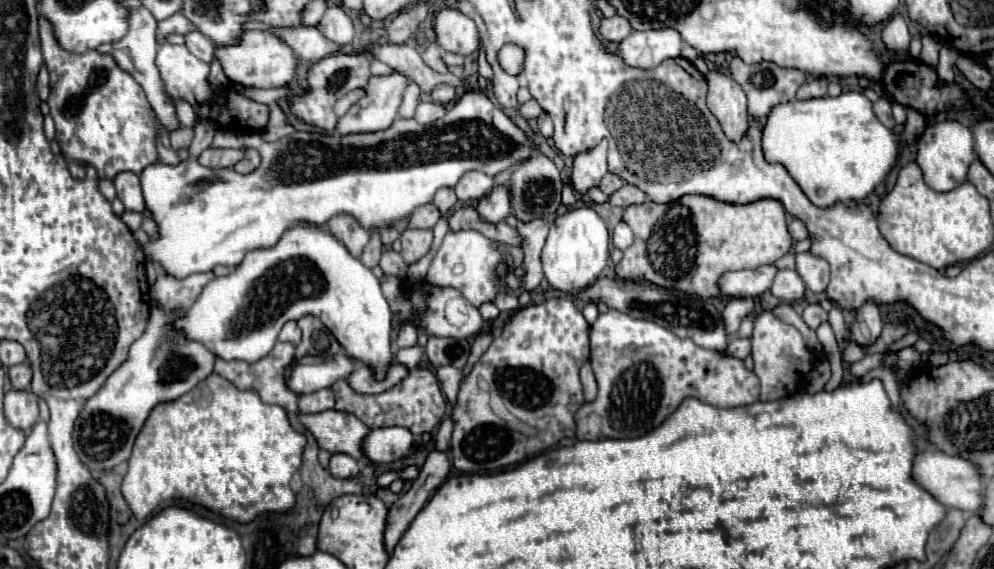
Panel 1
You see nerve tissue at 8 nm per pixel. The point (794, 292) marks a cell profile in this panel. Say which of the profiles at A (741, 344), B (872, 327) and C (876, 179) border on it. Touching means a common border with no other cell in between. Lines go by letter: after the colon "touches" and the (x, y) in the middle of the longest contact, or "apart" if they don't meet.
A: apart
B: apart
C: apart

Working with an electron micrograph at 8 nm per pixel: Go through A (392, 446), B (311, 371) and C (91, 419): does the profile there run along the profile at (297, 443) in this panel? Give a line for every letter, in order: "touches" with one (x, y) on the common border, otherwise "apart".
A: apart
B: apart
C: touches (165, 403)

